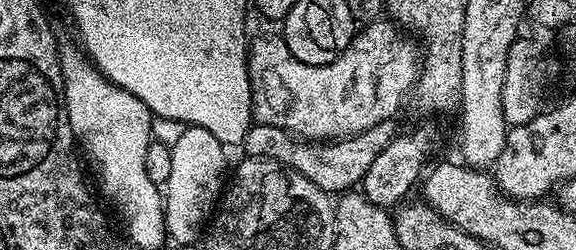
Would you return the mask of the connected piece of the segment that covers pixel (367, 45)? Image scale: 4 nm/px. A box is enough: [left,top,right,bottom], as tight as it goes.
[246,20,420,142]

